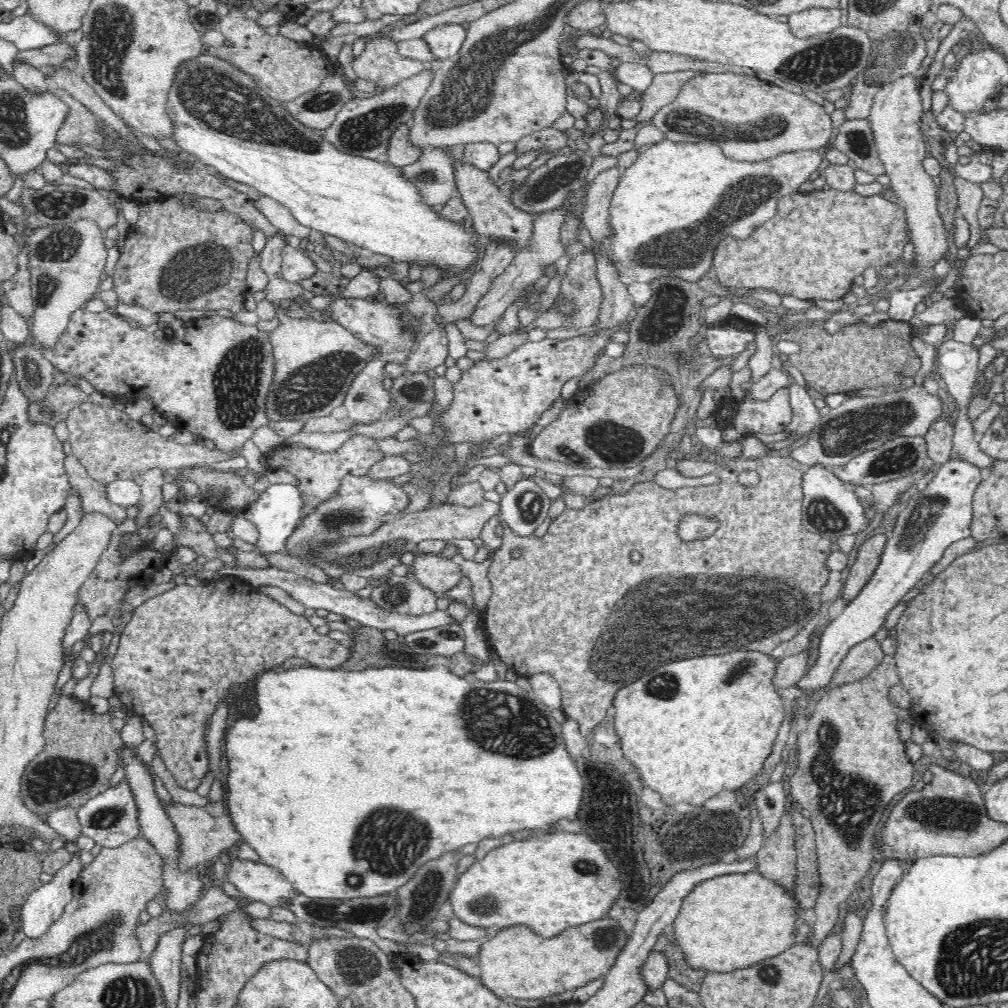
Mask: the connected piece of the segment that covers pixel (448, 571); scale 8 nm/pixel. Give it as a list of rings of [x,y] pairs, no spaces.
[[[415,554],[413,560],[414,576],[426,588],[436,592],[448,593],[460,580],[461,570],[456,563],[439,554]]]

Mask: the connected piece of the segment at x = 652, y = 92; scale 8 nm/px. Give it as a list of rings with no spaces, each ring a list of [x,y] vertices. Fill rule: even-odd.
[[[675,70],[672,72],[662,72],[652,74],[650,82],[643,92],[641,112],[636,117],[637,120],[647,118],[650,120],[653,112],[662,105],[668,105],[676,94],[677,88],[684,82],[700,77],[702,70]]]

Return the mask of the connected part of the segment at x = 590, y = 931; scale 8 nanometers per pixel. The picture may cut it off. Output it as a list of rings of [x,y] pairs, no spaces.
[[[602,917],[564,927],[552,936],[538,935],[524,926],[500,927],[496,934],[486,936],[486,938],[482,937],[478,942],[476,956],[473,958],[474,976],[486,988],[489,988],[494,996],[509,1001],[518,998],[544,998],[564,992],[564,990],[574,990],[574,988],[582,986],[584,982],[592,980],[594,976],[606,974],[613,963],[613,958],[616,958],[618,948],[626,942],[626,935],[627,932],[623,932],[611,920]]]

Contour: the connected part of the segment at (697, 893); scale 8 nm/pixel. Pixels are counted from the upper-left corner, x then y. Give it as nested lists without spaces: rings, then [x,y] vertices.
[[[732,872],[705,877],[693,884],[680,899],[680,910],[672,922],[672,946],[680,962],[694,969],[730,972],[741,969],[764,957],[774,956],[792,944],[796,920],[791,916],[791,900],[783,890],[757,872]]]

